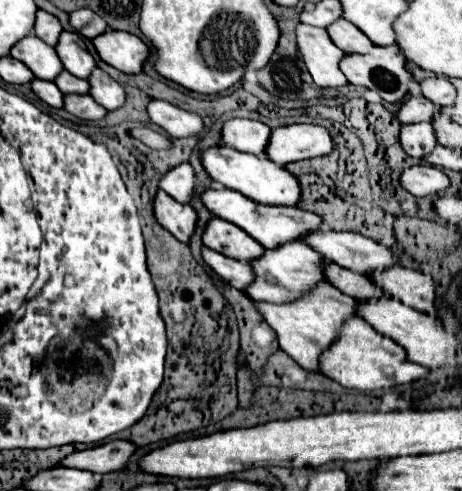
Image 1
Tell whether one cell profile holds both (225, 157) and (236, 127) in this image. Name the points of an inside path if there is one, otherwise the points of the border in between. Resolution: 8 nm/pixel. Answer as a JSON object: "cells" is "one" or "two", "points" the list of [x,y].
{"cells":"two","points":[[222,143],[225,146],[234,148],[236,151],[239,152],[246,152],[258,157],[265,156]]}

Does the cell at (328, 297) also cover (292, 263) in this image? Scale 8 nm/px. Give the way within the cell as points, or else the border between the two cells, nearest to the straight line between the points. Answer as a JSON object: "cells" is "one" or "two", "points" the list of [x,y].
{"cells":"two","points":[[254,301],[267,301],[275,304],[285,303],[296,299],[296,297],[308,292],[308,289],[311,289],[315,284],[324,281]]}

